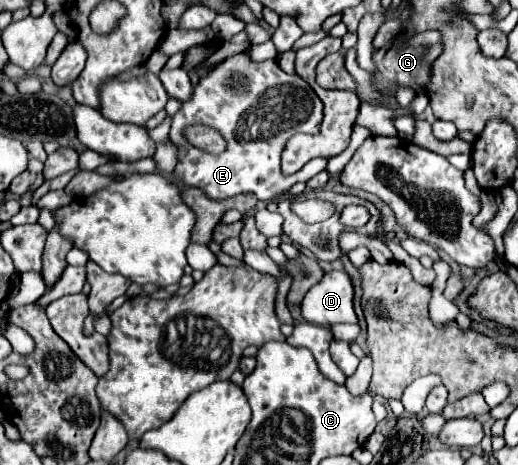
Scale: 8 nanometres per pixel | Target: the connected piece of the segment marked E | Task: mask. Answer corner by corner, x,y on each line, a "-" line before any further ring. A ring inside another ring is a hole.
243,52
235,54
227,60
223,60
221,64
217,64
213,70
209,70
207,76
195,86
193,98
183,102
181,110
173,116
169,136
179,146
179,164
175,166
173,176
175,176
175,180
181,180
183,184
201,188
213,200
223,200
223,198
229,198
229,196
235,196
241,192
251,192
259,200
271,200
273,196
281,194
283,190
291,188
298,182
306,183
314,175
325,170
328,159
314,158
294,174
288,176
281,174
281,152
285,148
285,142
297,132
317,134
321,120
323,120
323,104
321,104
319,96
313,92
313,88
307,82
303,82
301,76
285,74
275,60
253,62
-
195,124
203,124
203,126
217,130
225,138
227,148
221,154
209,154
205,150
199,150
197,146
193,146
187,140
187,136
183,134
183,130
187,126
195,126

